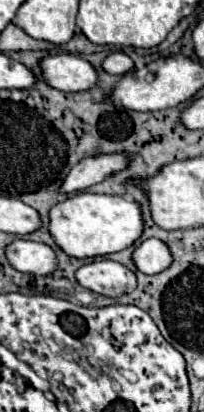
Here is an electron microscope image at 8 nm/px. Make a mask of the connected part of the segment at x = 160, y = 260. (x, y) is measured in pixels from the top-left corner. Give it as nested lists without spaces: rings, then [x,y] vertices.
[[[145,239],[141,247],[137,247],[133,253],[133,261],[137,269],[145,275],[155,275],[165,271],[171,265],[171,259],[173,255],[161,239]]]

